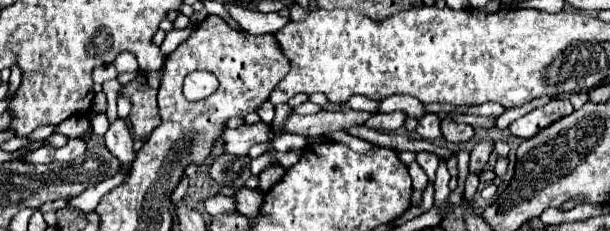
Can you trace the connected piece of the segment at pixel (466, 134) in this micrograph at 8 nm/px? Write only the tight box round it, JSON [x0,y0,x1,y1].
[441,119,473,143]

